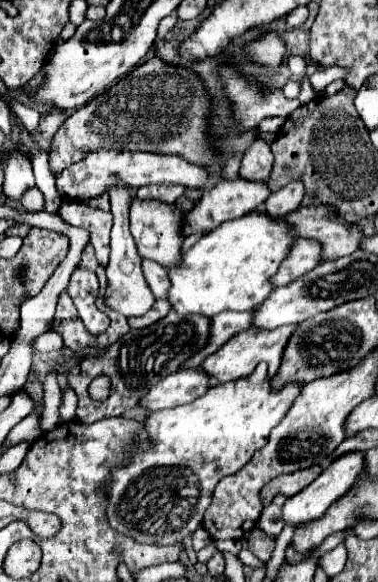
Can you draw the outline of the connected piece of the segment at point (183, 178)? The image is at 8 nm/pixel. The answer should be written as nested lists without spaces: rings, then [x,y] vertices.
[[[99,149],[91,151],[85,159],[79,163],[73,163],[71,167],[63,169],[57,177],[57,189],[63,199],[91,199],[95,195],[101,195],[109,191],[111,187],[111,175],[117,175],[125,185],[137,189],[141,185],[151,183],[171,183],[171,185],[183,185],[187,189],[203,189],[209,171],[203,165],[191,163],[179,155],[159,155],[159,153],[147,153],[147,151],[119,151],[119,149]]]

